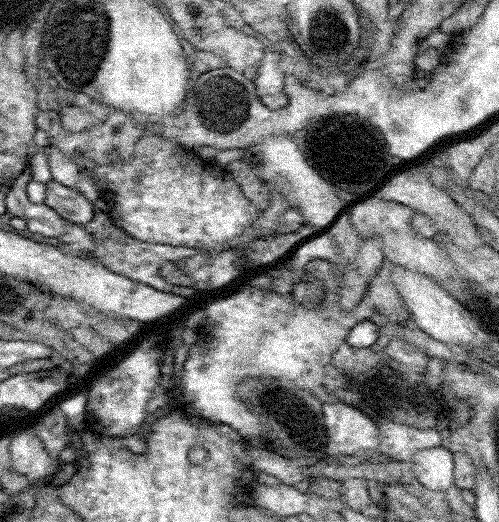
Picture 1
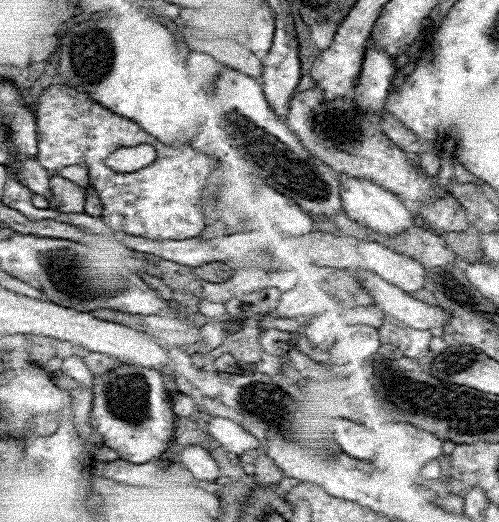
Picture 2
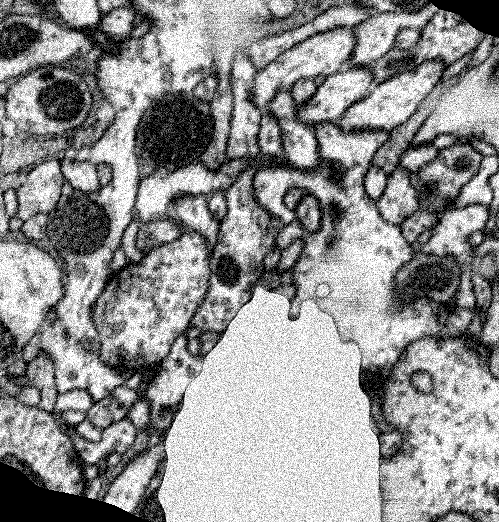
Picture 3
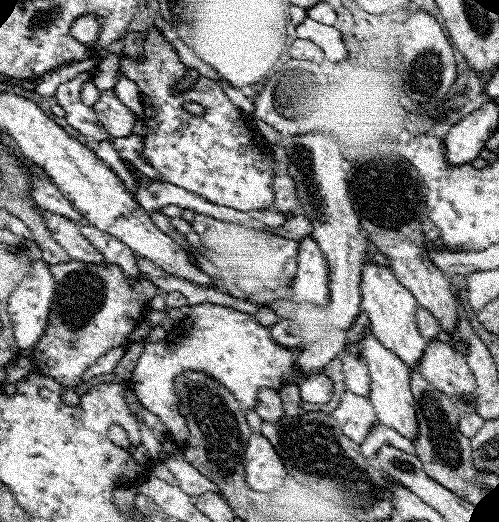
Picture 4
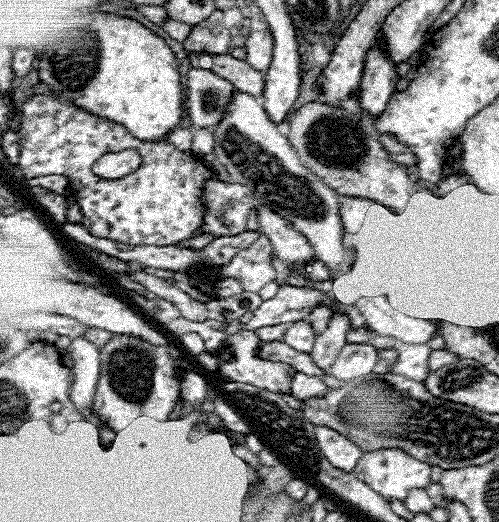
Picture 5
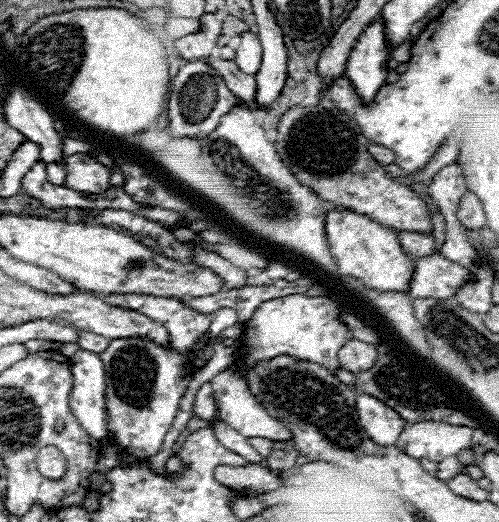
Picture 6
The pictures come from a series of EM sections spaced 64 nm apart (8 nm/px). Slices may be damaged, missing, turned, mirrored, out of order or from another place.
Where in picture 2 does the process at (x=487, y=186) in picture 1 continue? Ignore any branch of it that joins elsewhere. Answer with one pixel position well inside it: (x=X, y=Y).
(x=482, y=213)

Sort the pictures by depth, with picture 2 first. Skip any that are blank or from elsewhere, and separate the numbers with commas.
2, 5, 6, 4, 1, 3

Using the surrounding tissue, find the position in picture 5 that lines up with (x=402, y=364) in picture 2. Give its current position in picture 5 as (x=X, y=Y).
(x=397, y=383)

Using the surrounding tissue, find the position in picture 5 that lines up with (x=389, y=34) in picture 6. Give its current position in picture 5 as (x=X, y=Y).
(x=400, y=37)

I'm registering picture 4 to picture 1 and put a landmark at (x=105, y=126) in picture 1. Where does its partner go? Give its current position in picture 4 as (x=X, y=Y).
(x=181, y=65)

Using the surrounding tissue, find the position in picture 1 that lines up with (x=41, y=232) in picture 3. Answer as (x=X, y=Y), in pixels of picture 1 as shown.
(x=200, y=70)

